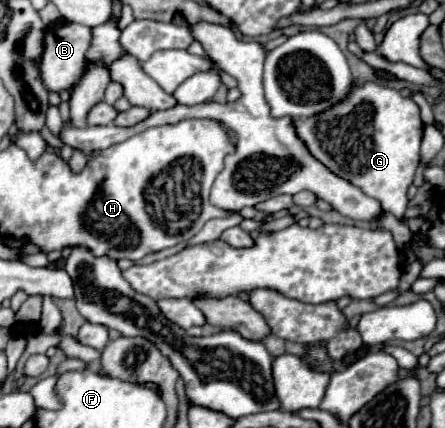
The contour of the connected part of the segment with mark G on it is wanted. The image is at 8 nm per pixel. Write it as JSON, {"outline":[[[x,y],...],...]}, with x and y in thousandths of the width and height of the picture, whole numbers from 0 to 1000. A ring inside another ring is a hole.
{"outline":[[[813,192],[796,196],[773,238],[746,248],[746,257],[728,257],[728,266],[706,266],[701,276],[665,276],[656,280],[665,318],[692,341],[692,355],[737,388],[746,407],[791,425],[818,453],[845,463],[863,491],[881,495],[890,509],[903,509],[917,481],[917,439],[930,421],[935,393],[944,388],[944,332],[953,313],[953,285],[944,280],[939,248],[926,229],[903,224],[894,210],[858,201],[849,192]]]}

